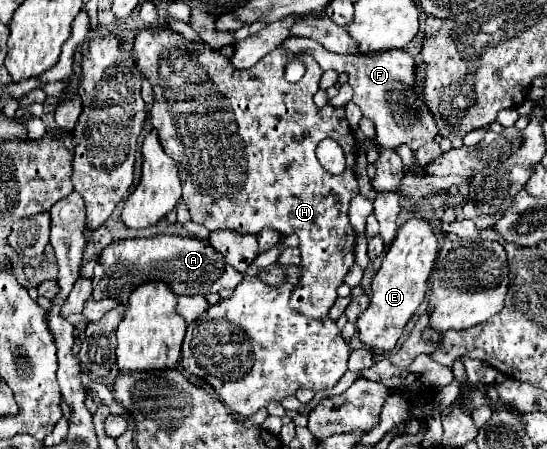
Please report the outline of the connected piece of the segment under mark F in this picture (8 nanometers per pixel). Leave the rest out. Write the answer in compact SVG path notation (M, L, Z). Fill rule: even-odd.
M290 36L282 42L282 48L292 52L302 52L312 56L322 70L336 70L346 72L348 82L354 90L352 102L360 106L364 118L374 122L376 128L376 142L382 148L394 148L398 144L408 144L412 150L420 148L426 142L432 142L438 134L434 118L424 108L424 104L414 96L414 58L404 50L386 50L380 54L336 54L324 50L324 46L316 44L312 38L298 38Z

